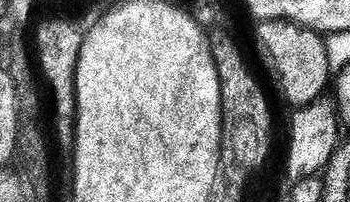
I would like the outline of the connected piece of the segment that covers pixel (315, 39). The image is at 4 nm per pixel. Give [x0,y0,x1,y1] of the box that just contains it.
[258,18,332,106]

